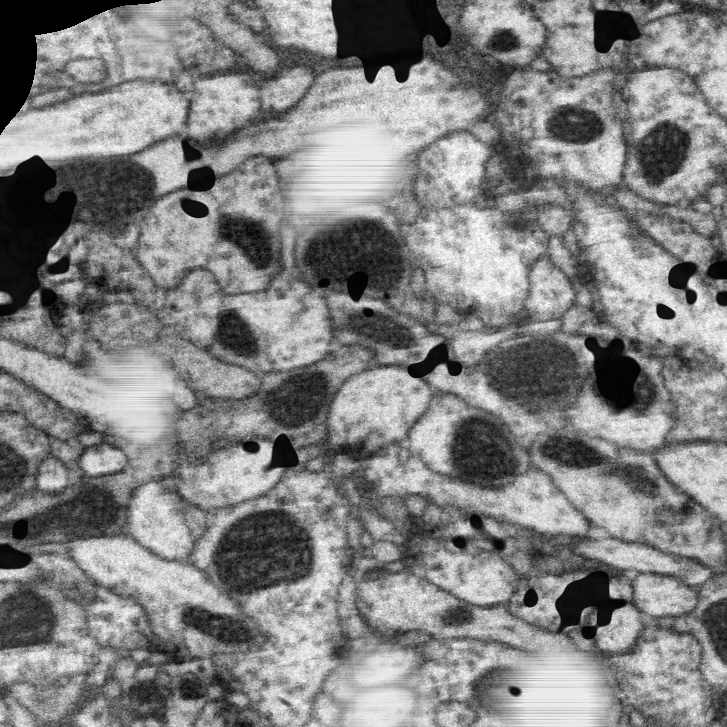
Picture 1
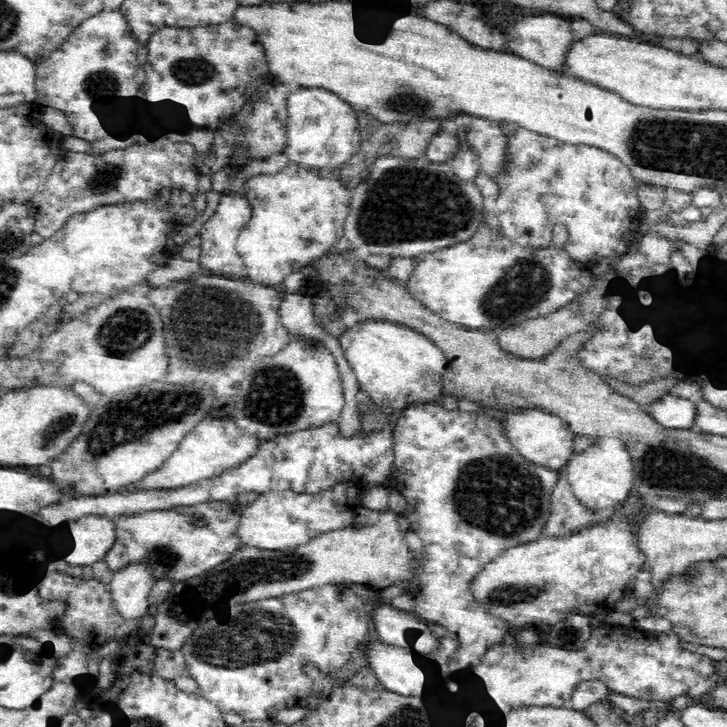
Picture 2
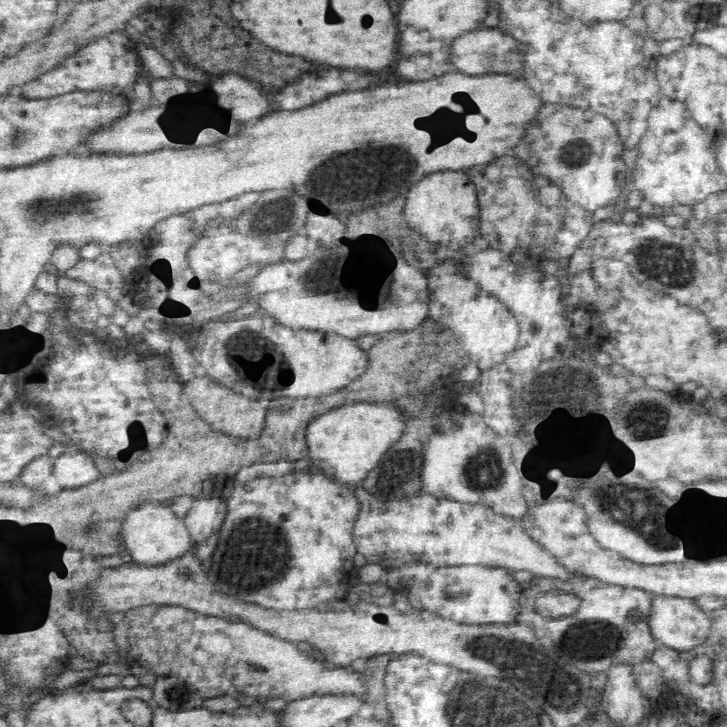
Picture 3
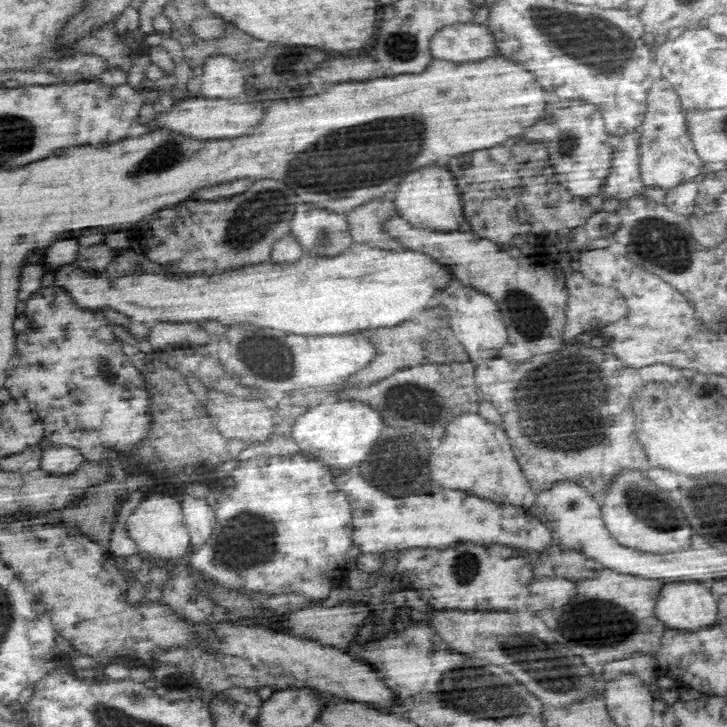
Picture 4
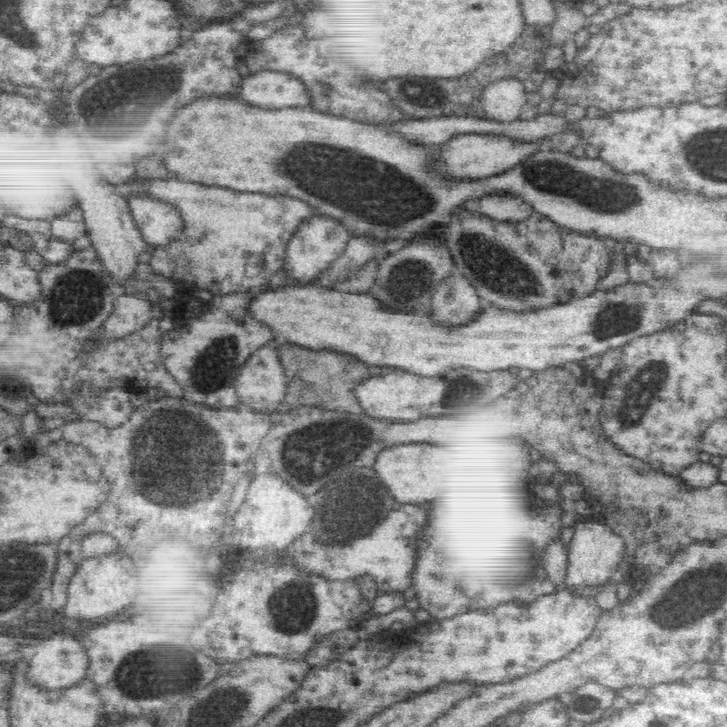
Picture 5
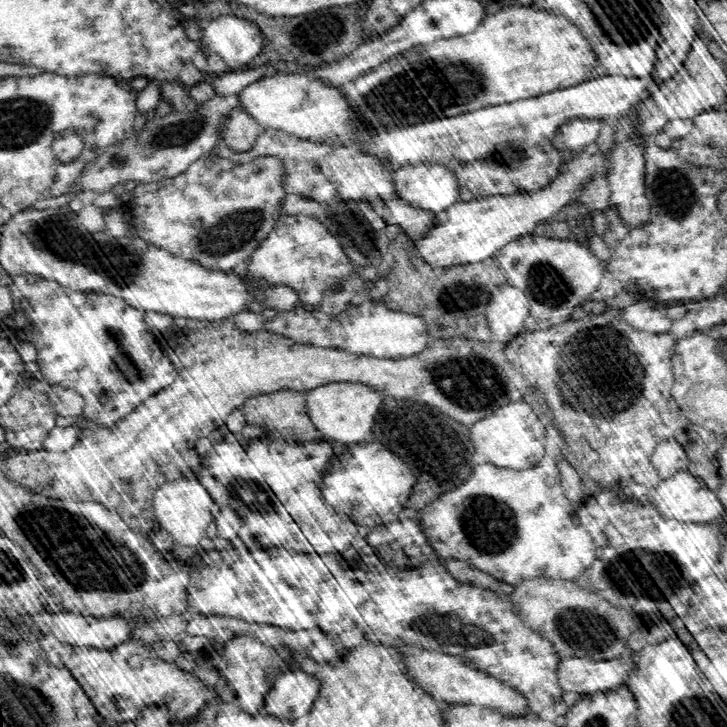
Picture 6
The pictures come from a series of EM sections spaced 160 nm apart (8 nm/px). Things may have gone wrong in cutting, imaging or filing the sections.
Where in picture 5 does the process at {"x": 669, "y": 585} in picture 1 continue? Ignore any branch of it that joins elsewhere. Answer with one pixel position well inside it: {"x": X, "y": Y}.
{"x": 59, "y": 663}

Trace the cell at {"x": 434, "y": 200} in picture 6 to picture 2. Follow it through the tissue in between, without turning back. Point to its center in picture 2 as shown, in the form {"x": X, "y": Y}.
{"x": 322, "y": 131}

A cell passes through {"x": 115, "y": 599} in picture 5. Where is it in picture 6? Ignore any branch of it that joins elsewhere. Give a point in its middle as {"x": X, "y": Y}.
{"x": 683, "y": 496}

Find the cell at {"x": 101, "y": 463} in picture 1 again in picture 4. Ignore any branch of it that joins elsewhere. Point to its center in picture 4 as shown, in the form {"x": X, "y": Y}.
{"x": 58, "y": 460}

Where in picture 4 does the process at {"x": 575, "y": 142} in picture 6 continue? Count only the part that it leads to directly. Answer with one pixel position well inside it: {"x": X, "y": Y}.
{"x": 574, "y": 132}

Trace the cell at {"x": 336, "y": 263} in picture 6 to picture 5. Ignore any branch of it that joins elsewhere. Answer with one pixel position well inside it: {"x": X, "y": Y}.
{"x": 453, "y": 301}

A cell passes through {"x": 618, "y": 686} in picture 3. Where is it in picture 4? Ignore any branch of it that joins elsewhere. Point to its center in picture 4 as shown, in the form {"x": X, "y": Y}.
{"x": 629, "y": 700}

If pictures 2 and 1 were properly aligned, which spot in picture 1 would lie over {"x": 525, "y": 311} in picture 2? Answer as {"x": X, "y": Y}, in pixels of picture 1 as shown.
{"x": 235, "y": 362}

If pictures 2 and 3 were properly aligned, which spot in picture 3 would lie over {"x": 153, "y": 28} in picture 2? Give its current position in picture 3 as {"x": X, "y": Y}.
{"x": 621, "y": 106}

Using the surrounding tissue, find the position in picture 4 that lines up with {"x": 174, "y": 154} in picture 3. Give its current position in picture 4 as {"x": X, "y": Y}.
{"x": 167, "y": 143}

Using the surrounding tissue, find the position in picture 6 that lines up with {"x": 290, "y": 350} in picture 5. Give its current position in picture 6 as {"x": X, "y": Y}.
{"x": 470, "y": 268}

